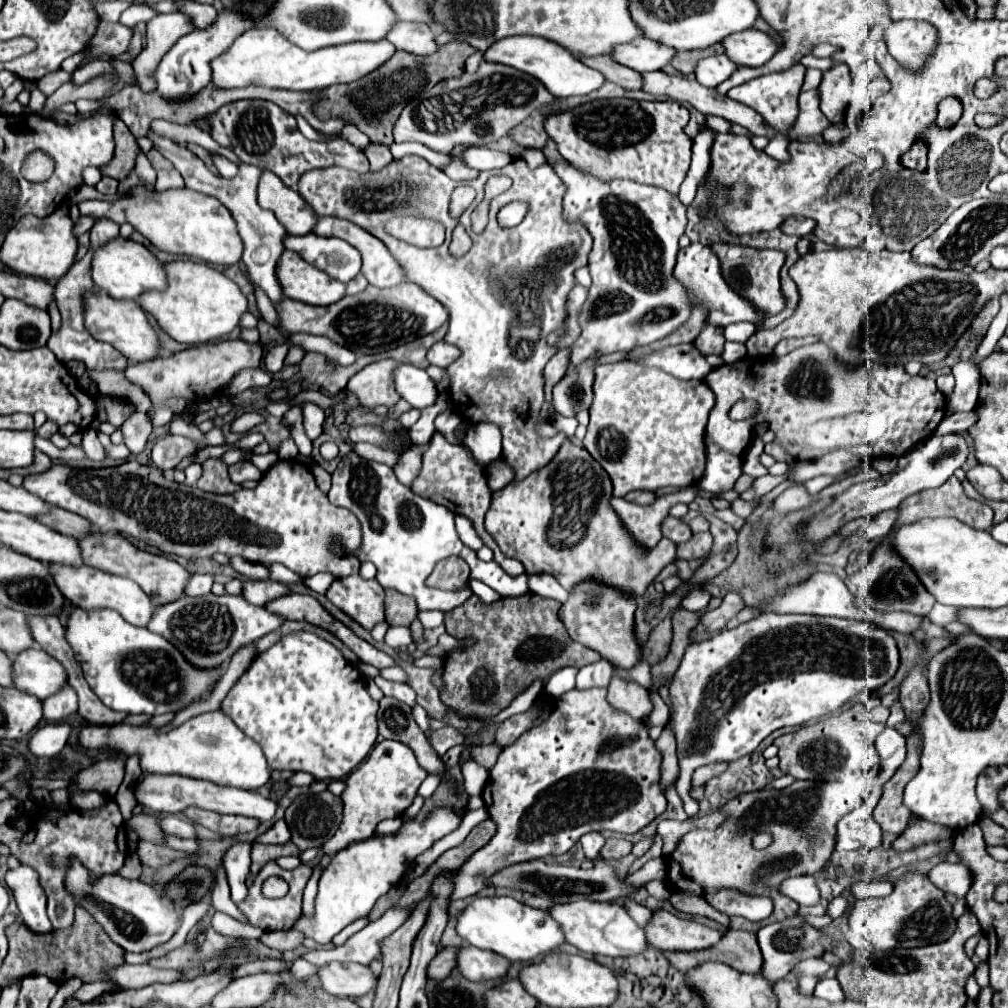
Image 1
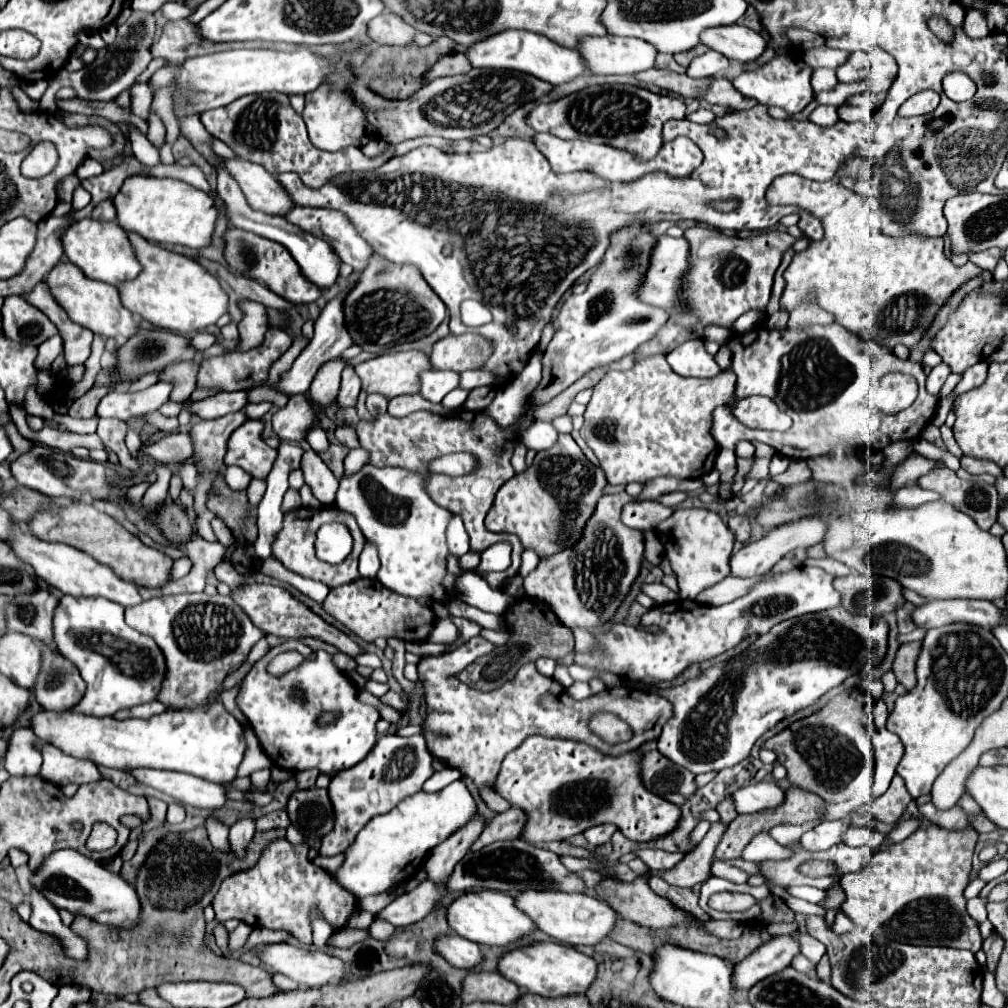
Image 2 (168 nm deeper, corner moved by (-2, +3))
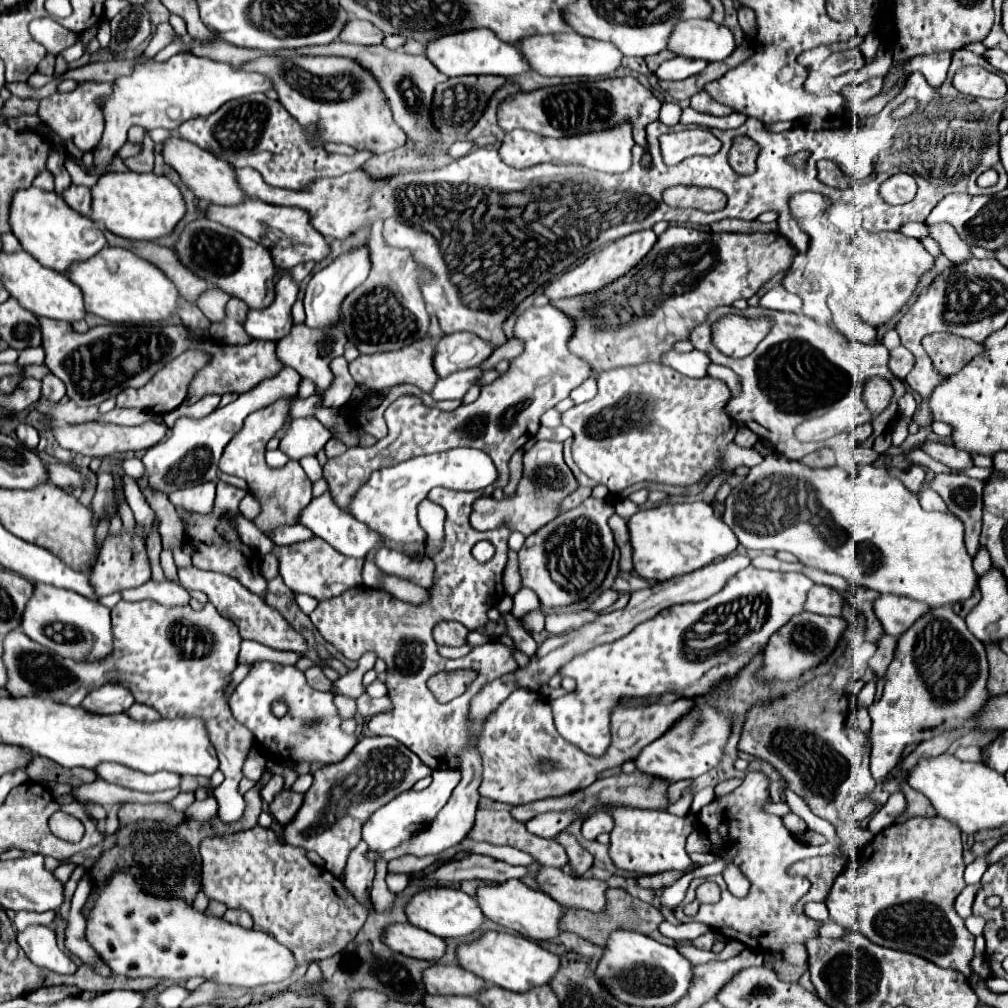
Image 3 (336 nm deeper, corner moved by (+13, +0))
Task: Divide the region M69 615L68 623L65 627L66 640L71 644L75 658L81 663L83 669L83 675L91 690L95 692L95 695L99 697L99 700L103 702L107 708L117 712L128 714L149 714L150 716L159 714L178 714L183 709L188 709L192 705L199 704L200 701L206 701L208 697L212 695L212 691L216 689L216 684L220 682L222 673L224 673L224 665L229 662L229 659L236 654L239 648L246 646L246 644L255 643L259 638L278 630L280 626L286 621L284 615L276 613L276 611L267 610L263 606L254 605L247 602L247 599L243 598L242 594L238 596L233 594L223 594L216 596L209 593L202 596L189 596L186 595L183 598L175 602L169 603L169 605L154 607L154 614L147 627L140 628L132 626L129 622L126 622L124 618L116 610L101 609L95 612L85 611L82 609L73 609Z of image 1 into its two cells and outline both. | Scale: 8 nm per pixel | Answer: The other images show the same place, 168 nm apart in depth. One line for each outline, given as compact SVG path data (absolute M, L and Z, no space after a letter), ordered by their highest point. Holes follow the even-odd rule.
M209 593L202 596L186 595L169 605L154 607L147 628L172 642L197 667L217 667L228 663L242 646L255 643L259 638L278 630L285 621L284 615L249 603L242 594L216 596Z
M73 609L65 627L66 640L71 644L75 658L81 663L83 675L91 690L107 708L128 714L178 714L183 709L206 701L220 682L224 666L197 667L172 642L147 627L132 626L116 610L101 609L95 612Z

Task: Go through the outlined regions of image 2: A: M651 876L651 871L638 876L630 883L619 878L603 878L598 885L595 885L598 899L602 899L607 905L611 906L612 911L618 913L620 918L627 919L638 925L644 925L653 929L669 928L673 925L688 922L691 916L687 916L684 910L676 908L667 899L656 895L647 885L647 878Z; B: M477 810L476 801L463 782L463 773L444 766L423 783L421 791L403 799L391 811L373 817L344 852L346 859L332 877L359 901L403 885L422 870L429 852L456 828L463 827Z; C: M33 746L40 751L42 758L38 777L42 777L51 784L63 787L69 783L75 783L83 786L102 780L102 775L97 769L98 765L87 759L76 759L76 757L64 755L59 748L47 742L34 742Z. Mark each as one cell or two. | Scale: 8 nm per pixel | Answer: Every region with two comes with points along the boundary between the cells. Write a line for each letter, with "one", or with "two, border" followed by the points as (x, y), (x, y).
A: one
B: two, border (462, 778), (460, 777), (449, 782), (435, 792), (422, 790)
C: one

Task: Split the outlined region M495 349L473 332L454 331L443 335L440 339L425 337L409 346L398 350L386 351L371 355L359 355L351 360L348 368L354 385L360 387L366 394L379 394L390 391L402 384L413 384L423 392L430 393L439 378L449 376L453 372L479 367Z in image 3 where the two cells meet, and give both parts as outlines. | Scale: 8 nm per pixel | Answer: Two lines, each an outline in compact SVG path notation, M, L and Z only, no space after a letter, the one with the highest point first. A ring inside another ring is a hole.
M454 331L437 339L432 365L439 378L479 367L495 349L473 332Z
M425 337L398 350L357 356L348 365L354 385L364 390L366 394L379 394L384 390L390 391L391 388L402 384L413 384L419 390L430 393L439 379L432 365L436 341L437 339Z

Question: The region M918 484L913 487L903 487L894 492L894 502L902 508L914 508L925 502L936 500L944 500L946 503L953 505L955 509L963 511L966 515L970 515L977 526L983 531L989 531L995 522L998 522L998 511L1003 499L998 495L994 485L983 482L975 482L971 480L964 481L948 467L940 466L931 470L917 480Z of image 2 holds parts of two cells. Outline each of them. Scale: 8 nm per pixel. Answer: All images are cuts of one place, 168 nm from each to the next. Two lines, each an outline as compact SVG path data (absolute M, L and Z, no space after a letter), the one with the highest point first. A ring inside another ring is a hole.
M943 465L921 476L917 482L919 487L939 493L942 500L946 501L946 503L950 503L955 509L963 511L966 515L970 515L975 520L975 523L977 523L977 526L983 529L983 531L988 532L993 527L993 524L998 522L998 511L1003 499L998 495L998 491L994 485L985 482L978 483L969 479L964 481L955 474L955 471Z
M919 484L903 487L894 492L894 502L902 508L914 508L925 502L942 500L941 495L933 490L923 489Z

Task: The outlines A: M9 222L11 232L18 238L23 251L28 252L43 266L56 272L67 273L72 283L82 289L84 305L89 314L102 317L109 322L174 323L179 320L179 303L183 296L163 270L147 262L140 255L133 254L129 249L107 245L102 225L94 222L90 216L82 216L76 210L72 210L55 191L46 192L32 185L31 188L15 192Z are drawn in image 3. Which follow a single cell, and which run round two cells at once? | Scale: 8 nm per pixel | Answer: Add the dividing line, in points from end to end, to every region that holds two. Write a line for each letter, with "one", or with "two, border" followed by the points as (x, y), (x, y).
A: two, border (107, 245), (87, 260), (76, 262), (67, 273)

